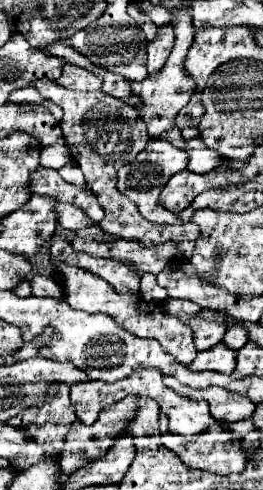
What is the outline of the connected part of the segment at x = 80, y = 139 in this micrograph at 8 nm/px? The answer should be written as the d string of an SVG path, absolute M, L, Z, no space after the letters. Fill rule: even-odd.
M36 80L30 86L38 88L42 98L58 104L64 110L60 128L64 132L64 140L68 144L72 160L82 168L88 186L98 196L100 206L104 206L104 220L100 222L100 228L104 232L120 236L124 240L138 240L144 246L156 246L168 240L174 240L174 242L192 240L194 242L194 238L200 236L200 230L196 230L192 222L180 224L180 226L168 226L168 224L160 226L160 224L148 222L146 218L140 216L140 212L136 210L136 204L116 190L116 172L120 170L120 166L132 162L132 158L136 158L136 154L144 150L144 146L150 140L142 118L132 106L128 106L126 102L116 102L116 98L108 98L108 94L100 90L98 92L72 92L72 90L58 86L52 80L46 80L46 82Z

